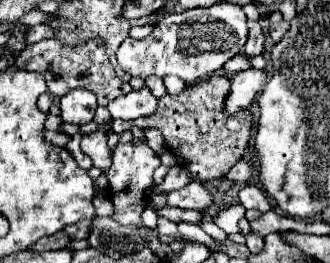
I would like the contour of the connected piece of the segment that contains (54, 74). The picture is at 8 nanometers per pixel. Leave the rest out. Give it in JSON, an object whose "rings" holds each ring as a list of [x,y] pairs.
{"rings":[[[56,38],[40,40],[36,44],[26,46],[16,56],[16,66],[20,66],[22,70],[28,70],[28,72],[42,74],[46,84],[48,84],[48,94],[58,96],[58,98],[68,94],[68,90],[86,88],[86,90],[96,94],[100,106],[108,106],[108,102],[112,102],[114,98],[118,98],[122,94],[128,94],[132,90],[128,82],[122,82],[120,78],[116,78],[116,74],[110,66],[110,60],[104,52],[104,44],[98,40],[86,42],[82,46],[74,46],[74,48],[62,46]]]}

